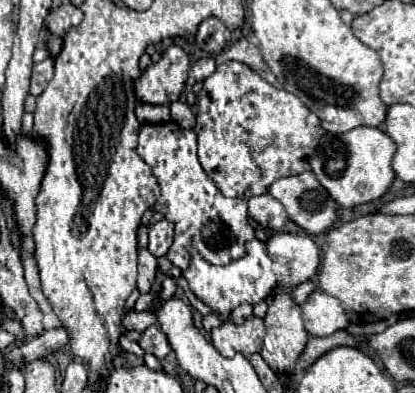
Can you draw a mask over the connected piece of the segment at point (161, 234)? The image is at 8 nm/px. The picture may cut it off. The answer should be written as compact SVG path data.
M166 218L150 226L150 232L148 232L148 250L156 258L166 256L168 248L172 246L172 240L174 240L174 228L172 228L172 224Z

